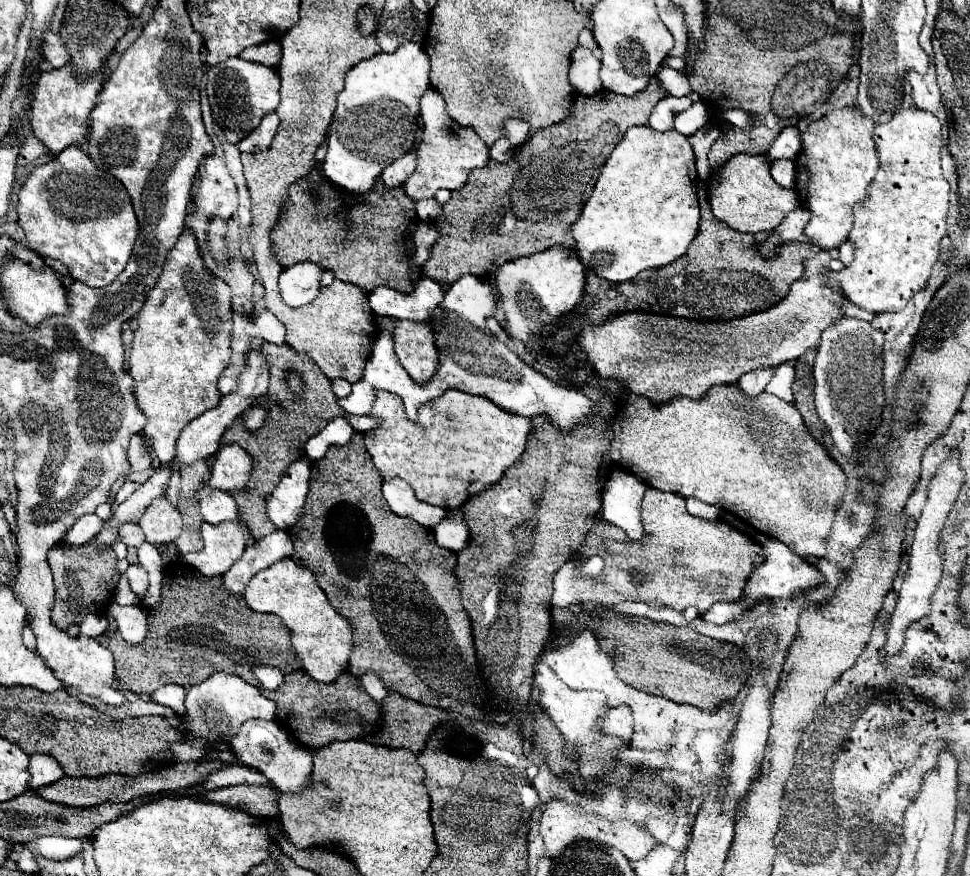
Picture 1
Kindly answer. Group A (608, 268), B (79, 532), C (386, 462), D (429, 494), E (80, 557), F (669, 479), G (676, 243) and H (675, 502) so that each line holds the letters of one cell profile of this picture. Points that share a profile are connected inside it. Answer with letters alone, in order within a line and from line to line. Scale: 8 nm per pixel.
A G
B
C D
E
F
H

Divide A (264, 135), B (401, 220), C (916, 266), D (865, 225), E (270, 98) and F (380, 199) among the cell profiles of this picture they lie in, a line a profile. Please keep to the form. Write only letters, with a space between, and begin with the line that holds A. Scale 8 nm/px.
A
B F
C D
E

